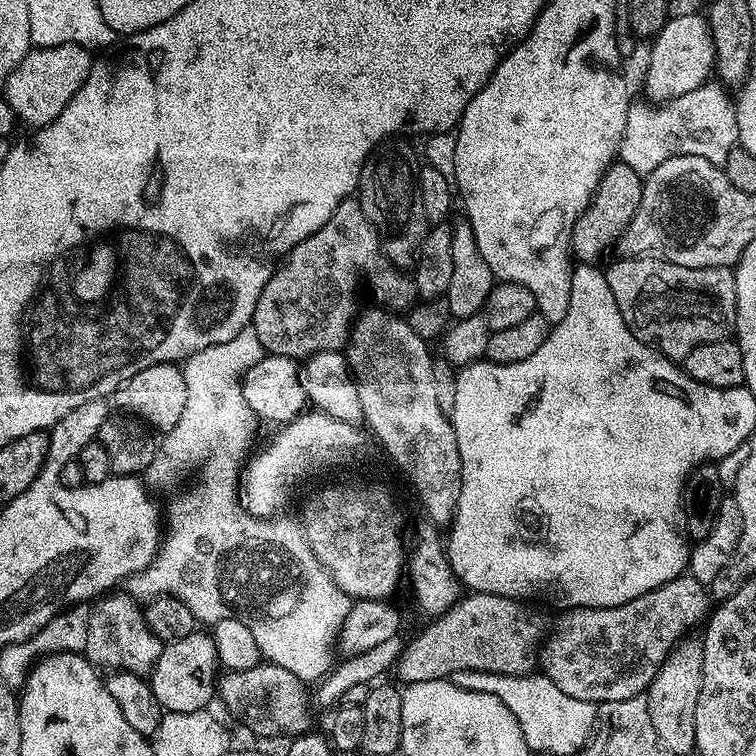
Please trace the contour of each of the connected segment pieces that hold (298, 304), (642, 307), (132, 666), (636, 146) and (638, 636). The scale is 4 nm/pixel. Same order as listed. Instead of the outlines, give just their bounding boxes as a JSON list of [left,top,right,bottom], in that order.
[[250,199,417,360],[604,256,736,362],[83,594,165,673],[618,82,739,178],[542,574,710,706]]

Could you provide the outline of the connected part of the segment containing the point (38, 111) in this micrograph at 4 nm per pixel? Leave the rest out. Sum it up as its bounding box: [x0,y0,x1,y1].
[2,44,94,129]

